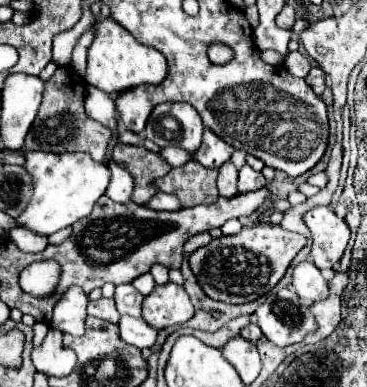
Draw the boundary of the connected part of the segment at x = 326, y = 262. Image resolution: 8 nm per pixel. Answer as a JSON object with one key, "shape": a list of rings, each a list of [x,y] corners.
{"shape":[[[316,206],[304,216],[306,226],[312,232],[312,254],[310,260],[320,268],[334,268],[342,258],[346,244],[350,240],[348,224],[334,214],[328,206]]]}

